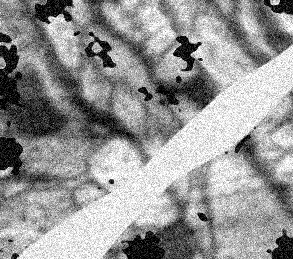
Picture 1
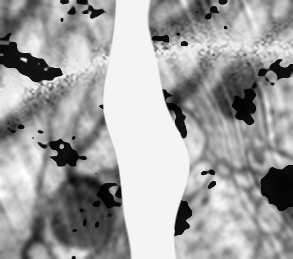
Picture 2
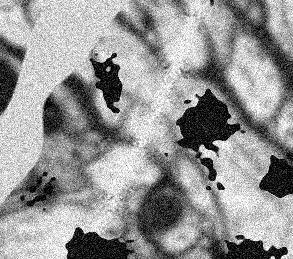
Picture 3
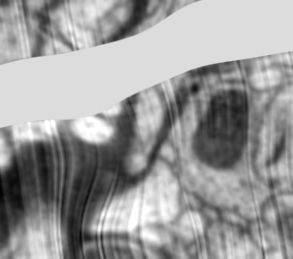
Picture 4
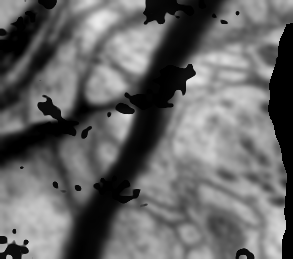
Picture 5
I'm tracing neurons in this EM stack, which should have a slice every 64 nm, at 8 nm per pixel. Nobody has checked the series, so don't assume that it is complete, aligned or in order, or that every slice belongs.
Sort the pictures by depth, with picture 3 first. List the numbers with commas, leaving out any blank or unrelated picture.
3, 1, 2, 5, 4

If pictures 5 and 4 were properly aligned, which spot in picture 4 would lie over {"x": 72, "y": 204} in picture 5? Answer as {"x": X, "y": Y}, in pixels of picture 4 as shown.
{"x": 76, "y": 213}

